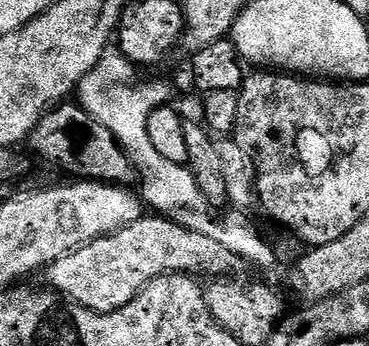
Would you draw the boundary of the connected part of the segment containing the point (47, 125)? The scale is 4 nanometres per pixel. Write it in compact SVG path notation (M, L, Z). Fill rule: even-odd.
M61 102L48 109L36 124L30 145L44 160L69 172L69 177L81 180L101 180L104 184L131 185L134 169L122 146L88 111L76 102Z

